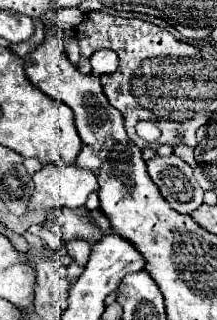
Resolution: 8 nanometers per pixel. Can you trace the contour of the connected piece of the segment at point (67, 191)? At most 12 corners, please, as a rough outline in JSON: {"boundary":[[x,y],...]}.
{"boundary":[[44,165],[28,211],[78,209],[98,187],[76,165]]}

